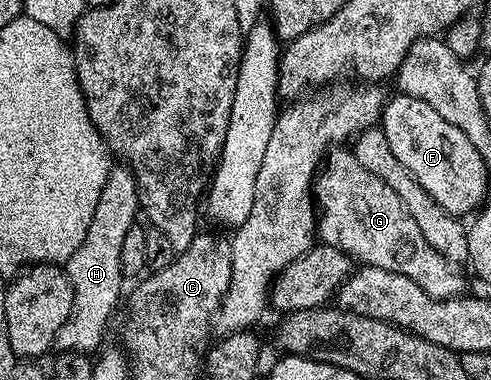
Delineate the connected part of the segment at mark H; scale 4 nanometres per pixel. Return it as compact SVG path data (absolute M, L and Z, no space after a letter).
M115 165L104 184L100 204L96 204L92 224L88 224L88 232L80 248L76 248L74 255L64 263L65 272L74 289L74 303L65 324L58 329L56 346L59 351L78 350L89 355L90 350L97 351L103 345L102 333L118 306L118 297L121 296L124 285L120 268L120 247L124 245L128 228L136 225L137 218L134 217L139 217L139 214L138 185L134 174L125 165Z

